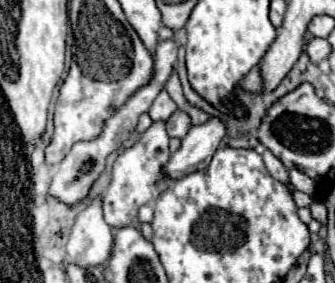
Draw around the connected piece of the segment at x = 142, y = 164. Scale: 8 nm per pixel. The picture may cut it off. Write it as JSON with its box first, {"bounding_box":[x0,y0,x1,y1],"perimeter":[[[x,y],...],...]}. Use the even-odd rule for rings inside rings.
{"bounding_box":[103,121,173,229],"perimeter":[[[155,121],[145,133],[139,135],[135,145],[121,151],[121,155],[113,163],[113,179],[103,195],[103,215],[111,227],[119,229],[131,225],[131,221],[137,217],[139,207],[157,201],[157,197],[169,189],[173,179],[163,171],[169,157],[171,151],[165,121]]]}

